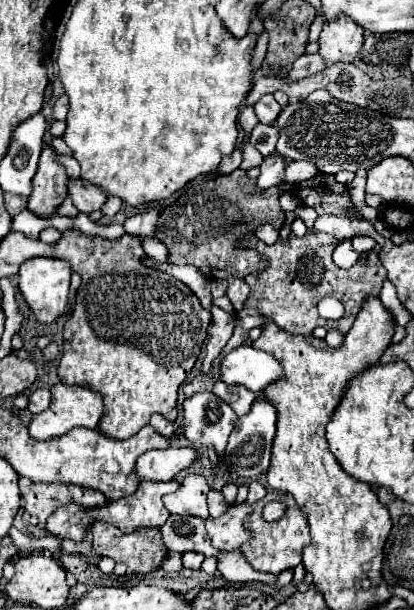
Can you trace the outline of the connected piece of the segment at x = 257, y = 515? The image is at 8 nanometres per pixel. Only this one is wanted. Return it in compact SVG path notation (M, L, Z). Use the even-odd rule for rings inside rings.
M269 491L265 499L257 501L253 505L253 511L243 519L243 527L247 531L251 531L251 539L247 543L241 545L241 553L247 557L247 561L253 565L253 569L257 571L265 571L265 573L275 573L279 575L285 569L293 569L301 563L301 551L303 547L311 541L309 535L309 525L307 519L301 515L297 503L293 501L293 495L289 493L281 493L281 491ZM271 501L281 501L287 505L287 511L281 519L269 523L263 519L263 507Z

